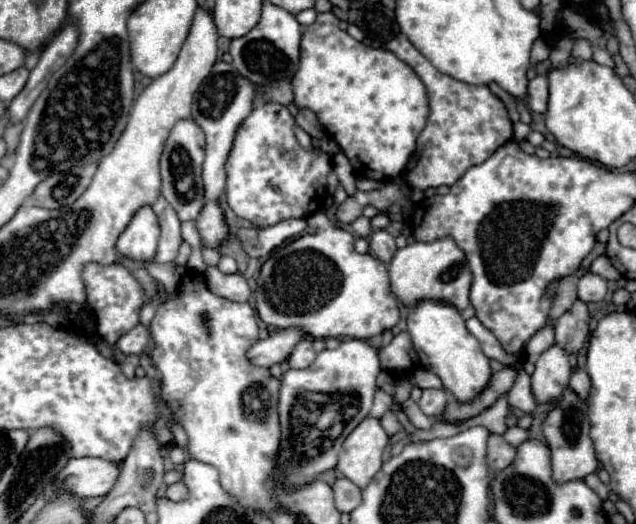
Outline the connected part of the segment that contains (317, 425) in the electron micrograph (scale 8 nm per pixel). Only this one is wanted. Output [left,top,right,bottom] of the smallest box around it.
[278,338,380,486]

